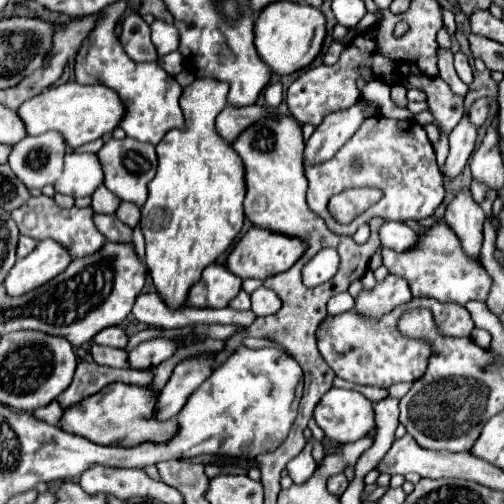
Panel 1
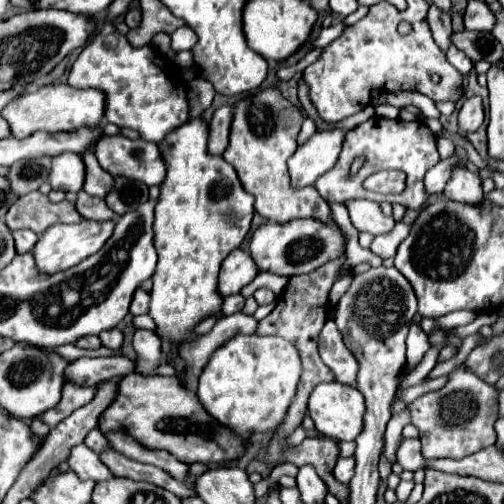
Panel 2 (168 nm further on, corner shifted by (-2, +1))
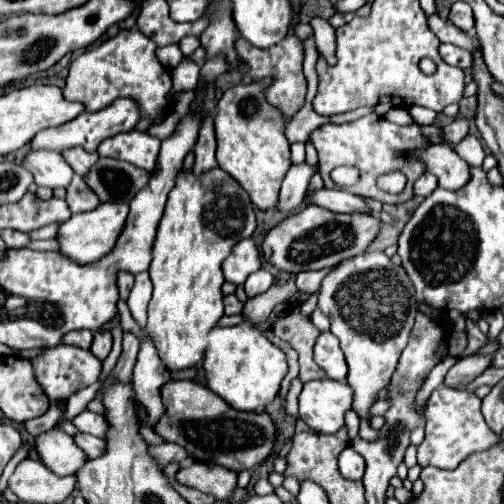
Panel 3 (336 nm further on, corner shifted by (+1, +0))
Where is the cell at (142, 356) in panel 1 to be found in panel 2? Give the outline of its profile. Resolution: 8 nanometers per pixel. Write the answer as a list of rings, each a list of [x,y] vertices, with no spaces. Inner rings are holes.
[[[113,355],[113,357],[79,357],[69,361],[67,371],[65,371],[65,381],[83,385],[83,387],[95,387],[101,381],[107,381],[117,375],[127,375],[133,373],[135,361],[123,357],[123,355]]]

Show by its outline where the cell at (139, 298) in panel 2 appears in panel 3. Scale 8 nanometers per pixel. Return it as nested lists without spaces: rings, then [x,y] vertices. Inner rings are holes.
[[[120,274],[118,276],[118,288],[120,288],[120,298],[122,300],[128,298],[132,286],[134,286],[134,276],[132,274]]]

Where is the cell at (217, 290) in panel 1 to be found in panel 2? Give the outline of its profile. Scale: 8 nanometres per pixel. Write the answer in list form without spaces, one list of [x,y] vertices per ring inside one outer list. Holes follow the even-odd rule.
[[[243,249],[231,251],[221,265],[219,293],[223,297],[239,293],[241,287],[251,283],[257,273],[259,273],[259,269],[247,251],[243,251]]]

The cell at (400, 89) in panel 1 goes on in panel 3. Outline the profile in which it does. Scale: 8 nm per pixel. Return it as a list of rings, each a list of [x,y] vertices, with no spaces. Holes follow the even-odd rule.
[[[410,106],[408,112],[410,112],[410,116],[414,118],[414,122],[420,124],[420,126],[428,126],[428,124],[432,124],[434,118],[436,118],[436,112],[434,112],[434,110],[426,110],[426,108],[422,108],[422,106]]]

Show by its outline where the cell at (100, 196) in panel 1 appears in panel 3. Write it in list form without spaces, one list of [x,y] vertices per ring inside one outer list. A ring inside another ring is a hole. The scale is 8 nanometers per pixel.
[[[74,148],[74,150],[68,150],[64,152],[66,156],[66,162],[74,168],[76,174],[80,174],[82,178],[90,172],[90,168],[98,162],[98,156],[96,152],[84,152],[84,148]]]

